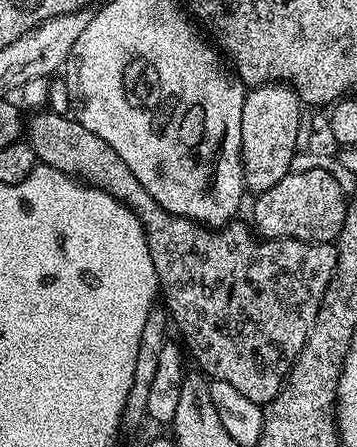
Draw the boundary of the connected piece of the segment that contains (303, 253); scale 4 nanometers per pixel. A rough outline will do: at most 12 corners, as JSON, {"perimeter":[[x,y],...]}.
{"perimeter":[[30,116],[38,162],[145,232],[196,368],[268,405],[337,266],[159,207],[72,116]]}

